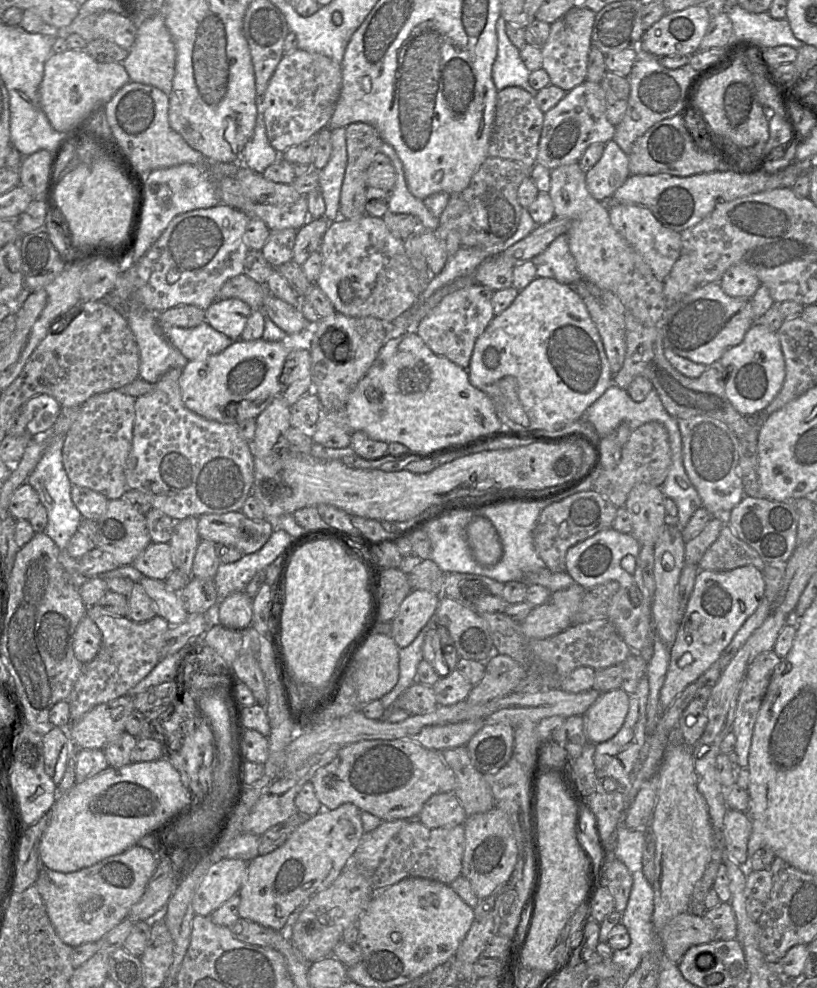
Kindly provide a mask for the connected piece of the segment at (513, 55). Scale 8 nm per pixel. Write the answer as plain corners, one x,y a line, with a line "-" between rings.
502,16
496,22
498,49
492,66
494,85
498,91
509,86
521,87
535,97
538,91
529,84
531,71
522,61
520,49
510,41
506,33
506,22

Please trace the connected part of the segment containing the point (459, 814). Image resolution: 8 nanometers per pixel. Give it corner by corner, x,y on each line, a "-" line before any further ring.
453,792
431,796
418,816
420,822
428,828
451,828
462,825
468,817

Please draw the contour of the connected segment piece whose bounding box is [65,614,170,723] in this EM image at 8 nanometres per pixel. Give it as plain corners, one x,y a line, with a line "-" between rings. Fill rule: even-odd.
107,614
92,620
102,632
101,647
96,657
84,664
81,675
65,700
70,706
71,723
79,721
96,706
126,695
143,680
160,661
162,640
170,628
168,621
159,615
145,622

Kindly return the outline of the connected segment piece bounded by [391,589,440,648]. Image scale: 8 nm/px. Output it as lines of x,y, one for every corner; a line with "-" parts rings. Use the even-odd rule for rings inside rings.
413,589
401,603
396,617
391,621
391,637
399,648
410,645
422,628
430,621
440,597
421,589

